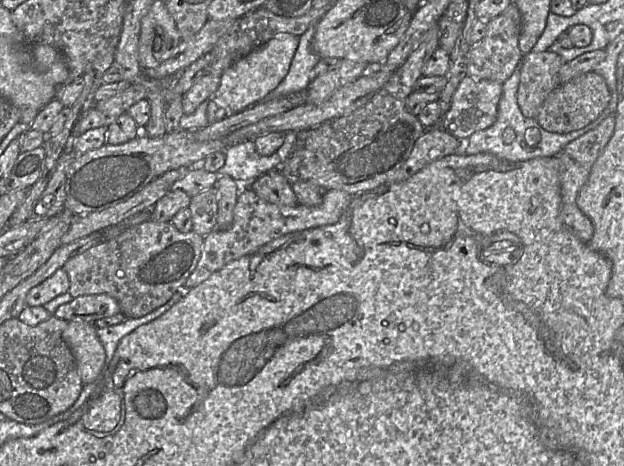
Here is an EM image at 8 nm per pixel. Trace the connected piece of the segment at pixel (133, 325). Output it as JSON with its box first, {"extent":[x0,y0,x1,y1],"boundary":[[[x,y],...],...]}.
{"extent":[97,296,174,366],"boundary":[[[172,296],[172,298],[167,303],[144,316],[127,319],[122,323],[110,327],[97,328],[97,335],[106,353],[106,366],[114,357],[114,353],[116,351],[118,343],[121,341],[123,337],[130,334],[132,331],[134,331],[141,325],[149,323],[152,320],[160,317],[162,314],[168,311],[173,305],[174,296]]]}

